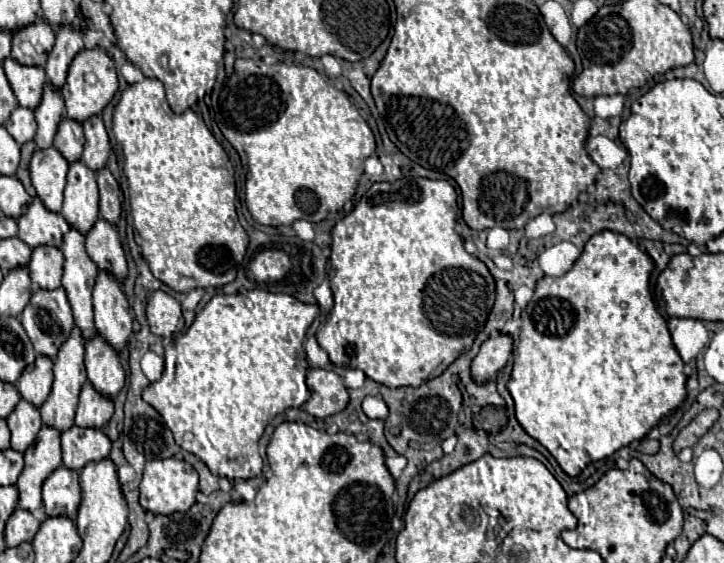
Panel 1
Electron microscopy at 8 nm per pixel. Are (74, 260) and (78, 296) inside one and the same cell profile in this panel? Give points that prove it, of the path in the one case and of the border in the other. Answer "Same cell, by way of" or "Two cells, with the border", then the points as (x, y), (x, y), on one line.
Same cell, by way of (81, 294)

